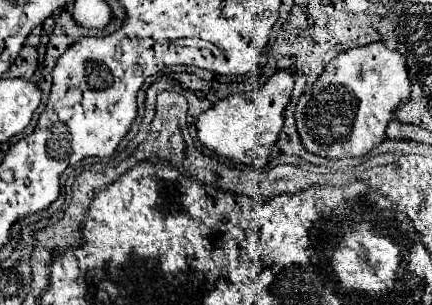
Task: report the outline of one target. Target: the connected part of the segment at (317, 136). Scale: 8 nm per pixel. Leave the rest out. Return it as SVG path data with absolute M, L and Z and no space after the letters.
M381 41L365 47L347 49L337 59L333 59L329 67L325 67L325 71L319 75L315 85L309 91L305 91L305 95L301 95L295 107L299 139L303 147L313 155L321 155L329 159L361 157L385 139L385 127L393 119L395 111L409 101L409 93L411 93L411 81L409 81L405 57L401 53L387 49Z

